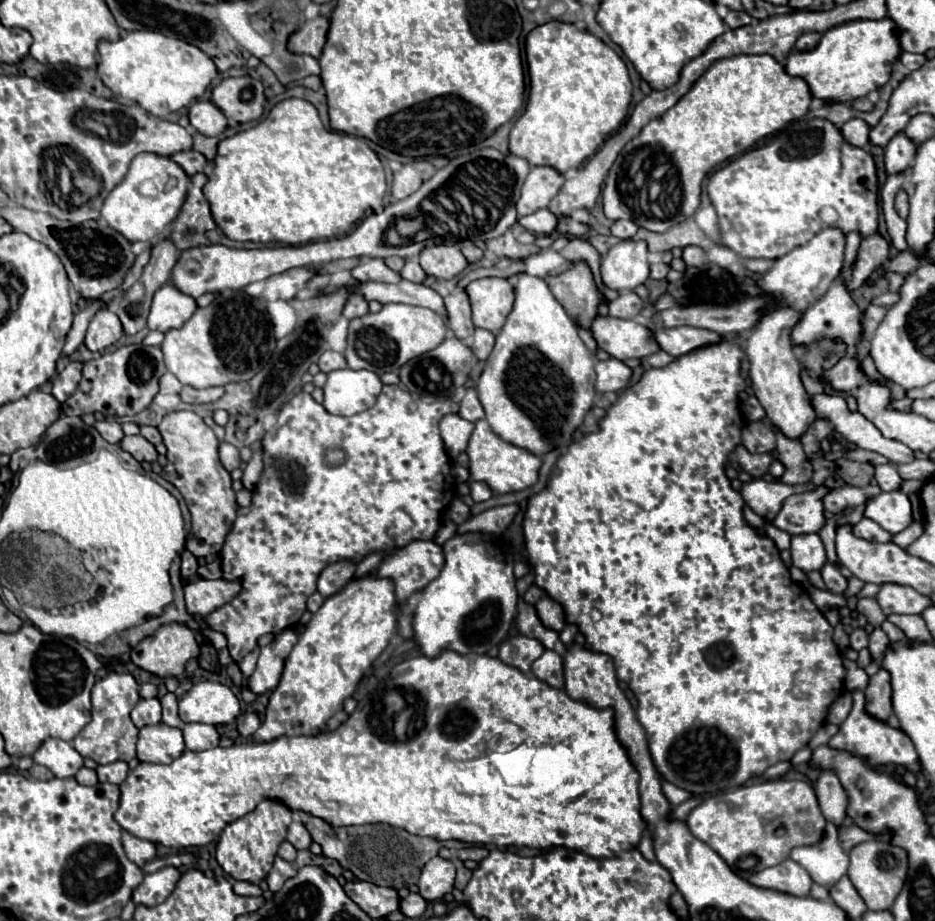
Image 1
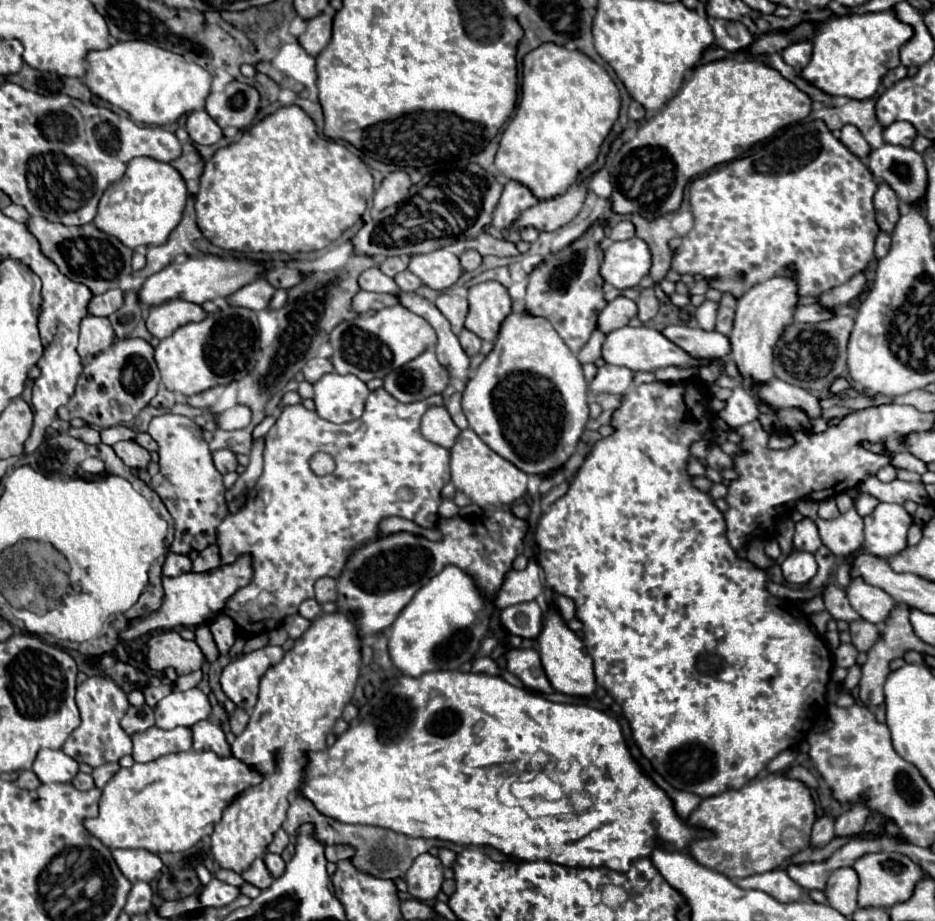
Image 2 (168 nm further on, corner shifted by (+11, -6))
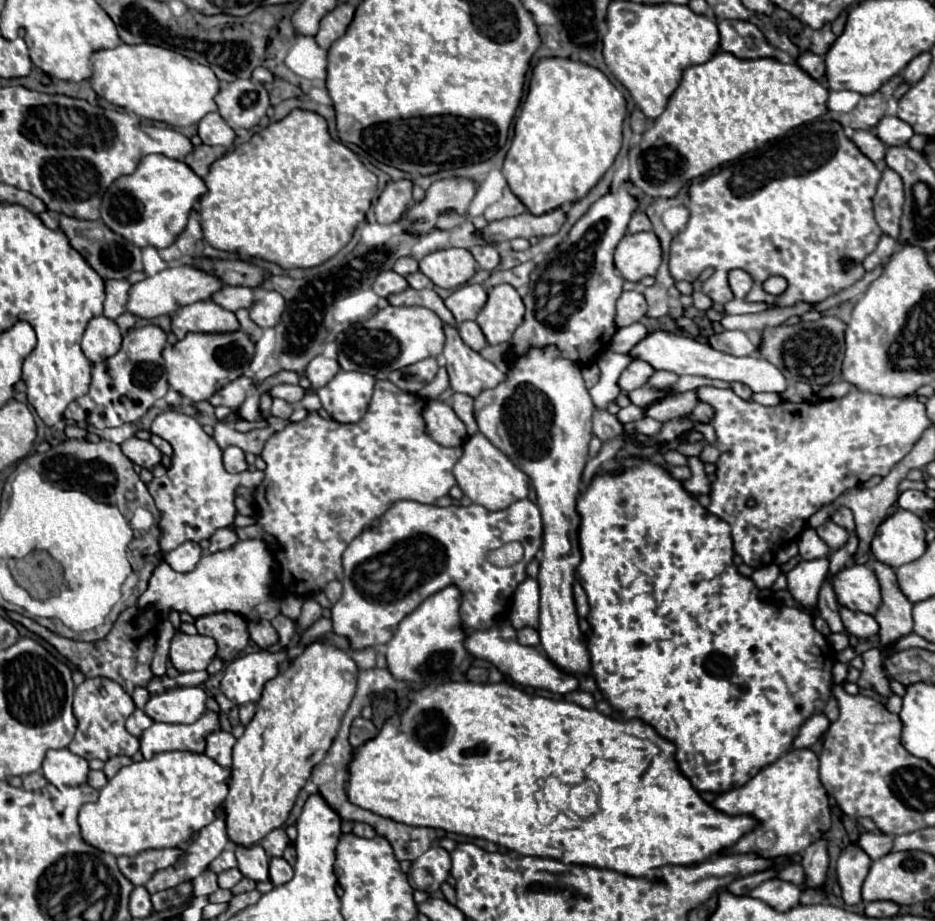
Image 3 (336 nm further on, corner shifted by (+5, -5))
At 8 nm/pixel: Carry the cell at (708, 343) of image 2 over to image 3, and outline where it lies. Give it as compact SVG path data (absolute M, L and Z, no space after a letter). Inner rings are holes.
M725 330L721 334L713 334L709 338L709 344L715 350L721 350L721 352L727 352L727 354L733 354L733 356L751 356L751 354L755 354L753 342L741 330Z

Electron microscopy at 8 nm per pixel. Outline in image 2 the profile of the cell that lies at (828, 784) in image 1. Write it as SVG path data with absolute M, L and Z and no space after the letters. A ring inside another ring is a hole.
M829 815L817 817L817 821L813 825L813 831L811 831L811 843L817 845L817 847L827 845L835 835L833 831L835 831L835 819L833 817L829 817Z

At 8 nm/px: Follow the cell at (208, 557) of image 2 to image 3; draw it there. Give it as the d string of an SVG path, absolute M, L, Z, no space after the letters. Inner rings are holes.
M233 526L227 528L219 528L211 538L209 538L209 552L219 552L219 550L227 550L237 542L237 532Z

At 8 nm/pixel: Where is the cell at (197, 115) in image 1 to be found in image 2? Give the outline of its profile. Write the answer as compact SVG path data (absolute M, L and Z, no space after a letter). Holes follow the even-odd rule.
M203 109L187 115L185 129L187 129L191 141L197 145L213 145L223 137L221 127Z

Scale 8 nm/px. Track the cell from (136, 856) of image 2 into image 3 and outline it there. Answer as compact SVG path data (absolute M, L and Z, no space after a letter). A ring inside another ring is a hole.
M181 848L145 850L145 852L141 852L139 856L133 856L133 858L129 858L129 856L119 856L119 858L117 858L117 864L119 864L121 874L123 874L133 886L139 886L139 884L145 884L145 882L153 876L153 872L175 864L181 854L183 854Z

